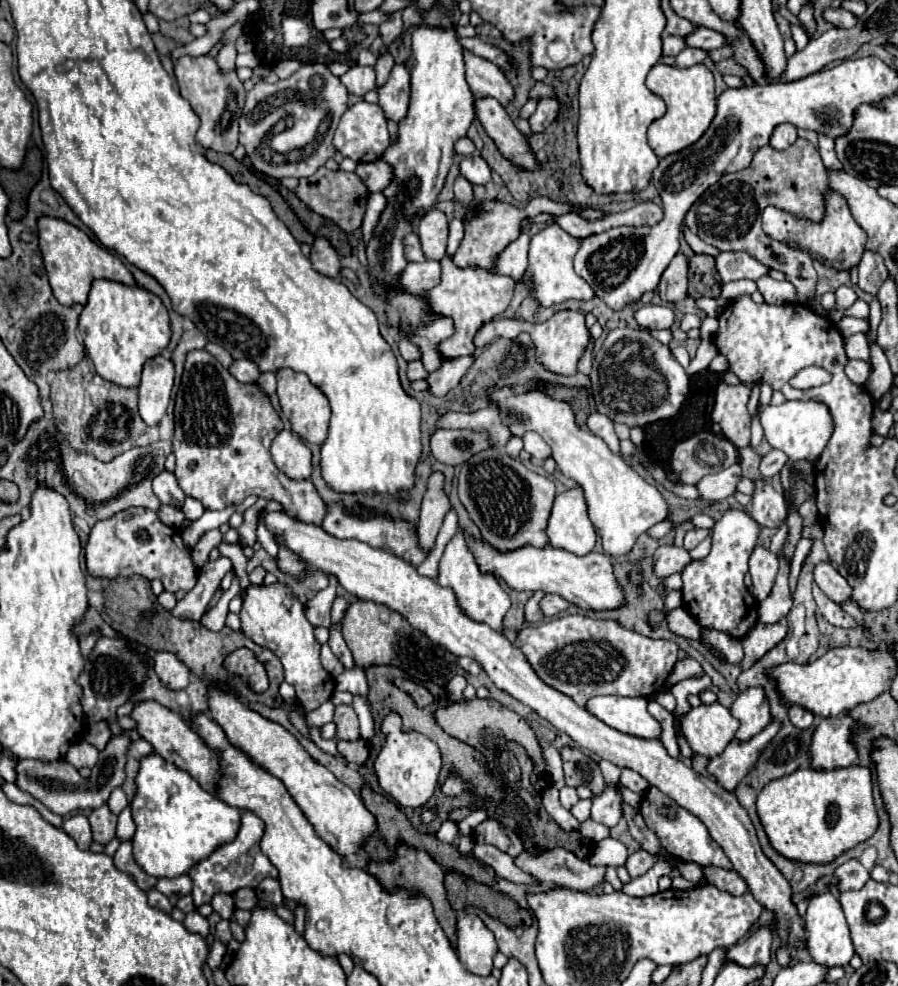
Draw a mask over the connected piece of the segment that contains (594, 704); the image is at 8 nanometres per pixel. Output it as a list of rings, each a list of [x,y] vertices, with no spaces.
[[[615,695],[591,697],[585,703],[585,709],[621,733],[659,739],[661,727],[647,713],[647,699],[621,699]]]

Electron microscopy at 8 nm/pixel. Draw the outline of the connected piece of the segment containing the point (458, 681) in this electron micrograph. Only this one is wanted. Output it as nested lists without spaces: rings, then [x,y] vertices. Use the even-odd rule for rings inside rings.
[[[461,675],[453,677],[453,679],[447,683],[447,693],[449,693],[449,699],[451,699],[451,701],[461,701],[461,693],[463,693],[465,685],[467,685],[465,677],[461,677]]]

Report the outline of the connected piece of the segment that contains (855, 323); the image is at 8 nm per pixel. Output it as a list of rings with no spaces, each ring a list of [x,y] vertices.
[[[843,317],[841,321],[835,323],[837,329],[841,331],[843,337],[849,337],[853,333],[865,333],[869,329],[869,323],[863,319],[855,319],[855,317]]]

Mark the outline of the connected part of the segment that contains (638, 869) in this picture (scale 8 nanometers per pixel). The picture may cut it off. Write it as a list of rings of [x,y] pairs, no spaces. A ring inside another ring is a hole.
[[[639,849],[639,851],[635,851],[635,853],[631,853],[631,855],[627,857],[625,869],[627,869],[629,877],[635,879],[635,877],[645,875],[645,873],[655,865],[655,861],[657,861],[657,855],[649,853],[649,851],[645,851],[645,849]]]

